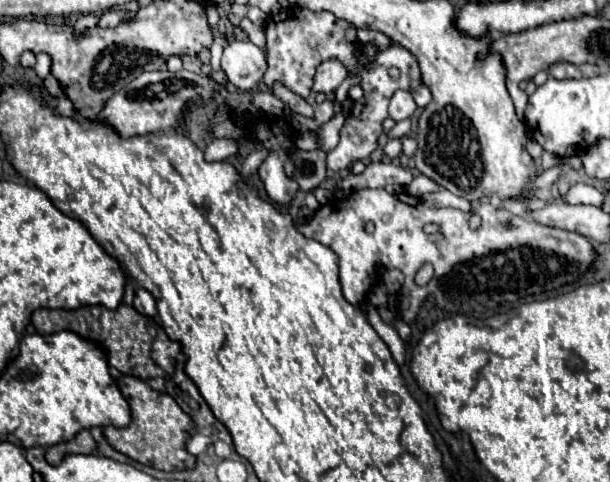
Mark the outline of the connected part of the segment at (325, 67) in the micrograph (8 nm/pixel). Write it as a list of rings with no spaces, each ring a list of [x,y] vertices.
[[[327,60],[323,64],[319,64],[317,74],[313,78],[313,92],[323,92],[323,94],[331,94],[343,80],[347,78],[347,70],[341,62],[337,60]]]

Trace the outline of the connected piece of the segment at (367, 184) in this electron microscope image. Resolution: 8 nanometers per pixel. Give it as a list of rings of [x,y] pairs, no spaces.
[[[375,162],[375,164],[369,164],[363,174],[359,174],[359,176],[349,174],[347,178],[339,180],[337,188],[349,192],[349,190],[357,190],[357,188],[383,188],[387,184],[409,186],[411,182],[413,182],[411,170],[395,166],[395,164]]]

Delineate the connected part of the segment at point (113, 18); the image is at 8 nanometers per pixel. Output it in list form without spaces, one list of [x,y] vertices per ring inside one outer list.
[[[107,10],[99,18],[99,26],[117,26],[123,20],[125,20],[125,12],[123,10]]]

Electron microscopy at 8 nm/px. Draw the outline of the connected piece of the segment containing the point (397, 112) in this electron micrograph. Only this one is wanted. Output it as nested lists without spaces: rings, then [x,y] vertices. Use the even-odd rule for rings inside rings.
[[[397,90],[391,98],[391,104],[389,104],[389,116],[399,122],[399,120],[405,120],[405,118],[411,118],[413,112],[417,110],[417,104],[411,96],[411,92],[405,92],[405,90]]]

